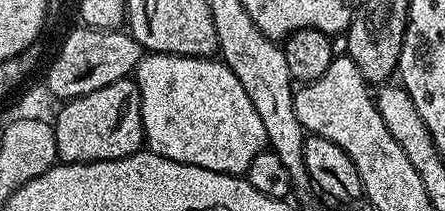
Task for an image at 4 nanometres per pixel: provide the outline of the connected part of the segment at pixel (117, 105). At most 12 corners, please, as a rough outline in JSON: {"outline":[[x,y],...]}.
{"outline":[[134,80],[72,97],[53,117],[60,162],[144,148]]}

